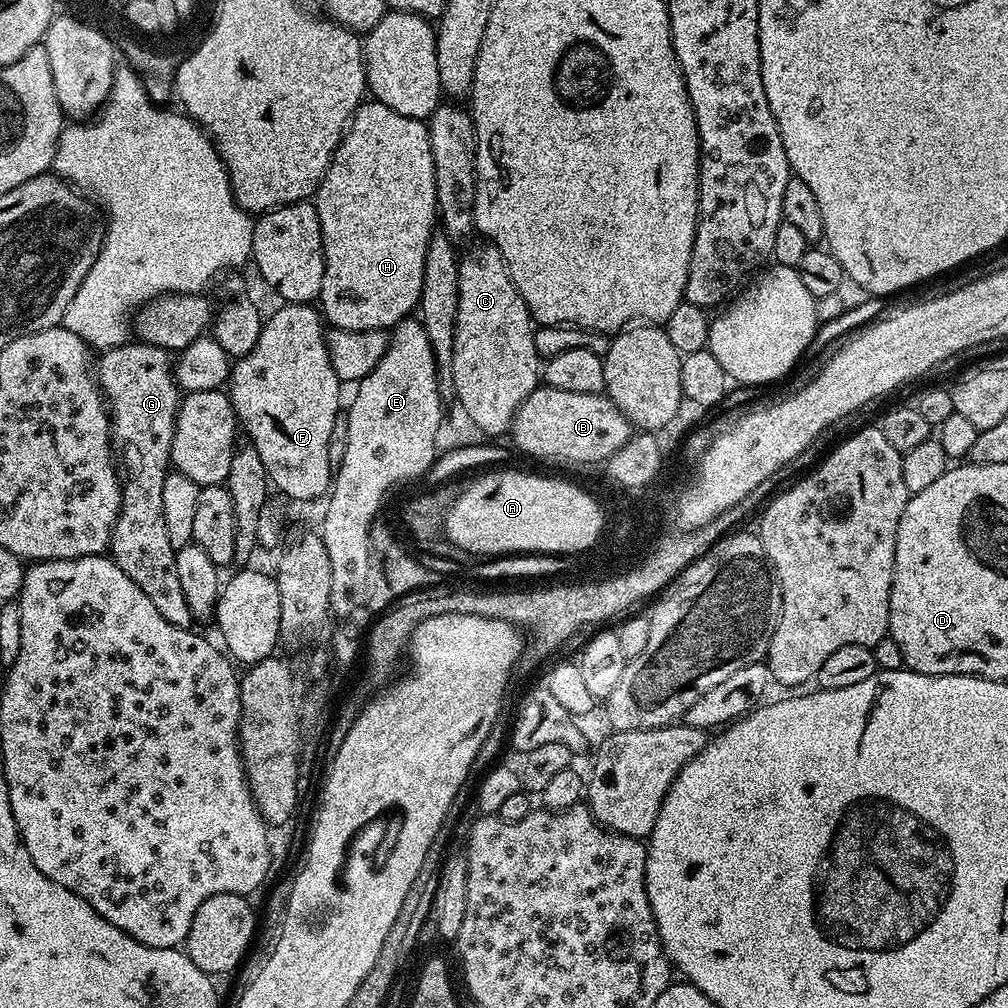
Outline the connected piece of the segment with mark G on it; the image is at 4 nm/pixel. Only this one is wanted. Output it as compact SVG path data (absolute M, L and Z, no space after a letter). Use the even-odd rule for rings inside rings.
M143 342L120 344L117 348L107 349L101 356L104 357L101 358L100 365L95 365L94 372L98 377L98 387L106 397L106 407L110 413L110 431L115 443L118 445L119 459L121 456L125 464L125 468L122 468L122 487L120 490L122 502L120 503L120 513L116 519L116 525L112 531L110 558L119 566L122 574L126 574L126 578L130 578L130 582L134 582L134 586L138 586L138 590L142 590L142 594L146 594L146 598L150 598L150 602L154 602L154 607L158 610L158 614L162 614L162 618L166 618L166 622L174 622L174 626L178 626L179 628L192 628L194 621L190 614L190 608L186 606L186 594L182 594L182 585L180 585L178 579L177 549L174 546L170 546L170 533L166 530L166 514L162 514L162 482L166 482L172 463L172 443L174 442L174 434L176 433L176 412L180 409L182 399L182 392L176 383L174 375L173 357L167 348L159 348L153 344Z

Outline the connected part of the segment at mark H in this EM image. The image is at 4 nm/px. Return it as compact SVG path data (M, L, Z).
M375 98L361 103L355 114L352 115L352 119L348 121L348 127L340 141L340 145L336 147L336 153L332 155L332 161L328 163L324 180L316 191L314 203L316 213L320 219L322 246L324 247L324 273L322 274L322 286L318 297L318 308L323 319L332 328L341 328L347 332L374 330L375 328L391 330L400 321L409 319L417 311L420 302L422 266L426 266L426 246L430 242L432 233L438 224L436 183L434 182L434 154L430 150L430 134L428 133L427 123L414 118L406 118L406 114L398 114L394 110L390 110L390 106L381 104Z

